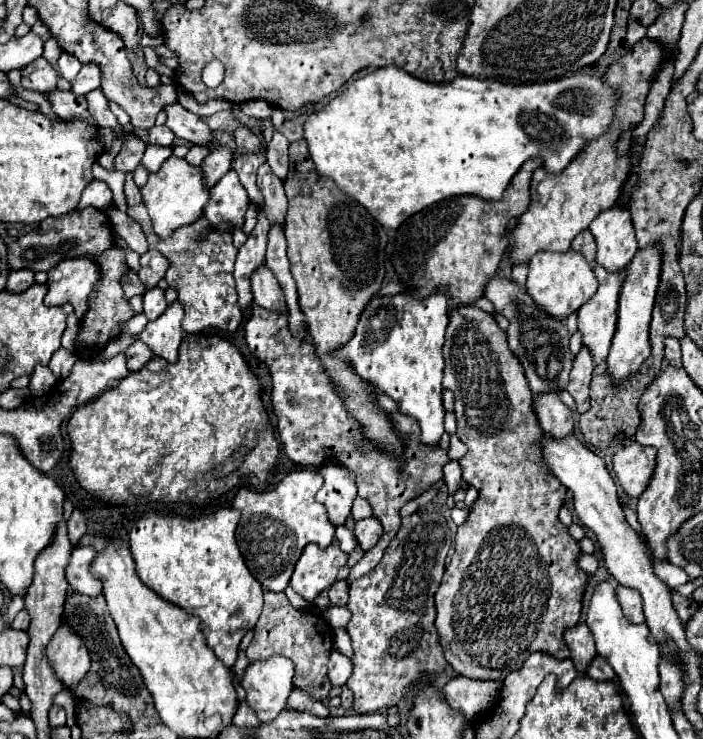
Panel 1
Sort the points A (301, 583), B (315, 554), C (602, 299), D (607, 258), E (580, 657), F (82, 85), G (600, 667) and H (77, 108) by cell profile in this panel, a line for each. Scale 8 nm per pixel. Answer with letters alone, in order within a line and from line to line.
A B
C
D
E
F
G
H

